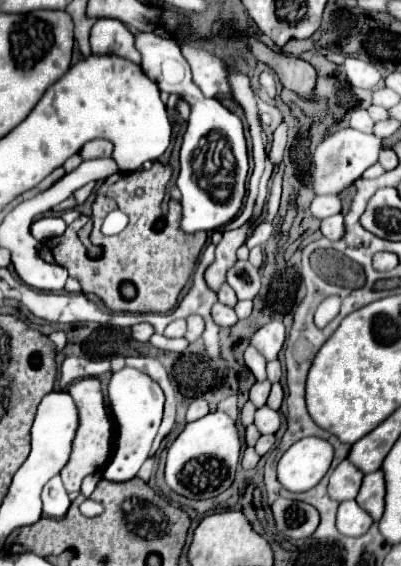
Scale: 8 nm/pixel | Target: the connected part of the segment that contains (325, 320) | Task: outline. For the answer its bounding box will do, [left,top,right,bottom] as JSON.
[315,296,341,328]

